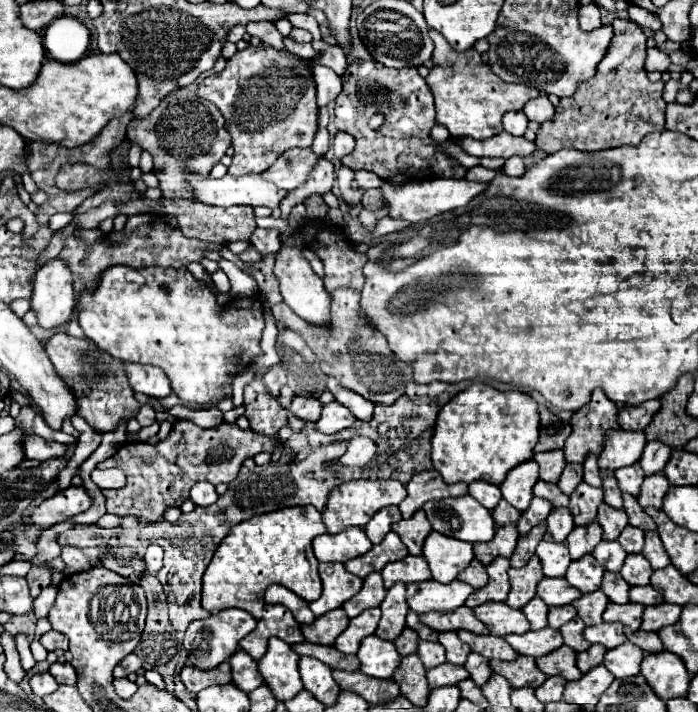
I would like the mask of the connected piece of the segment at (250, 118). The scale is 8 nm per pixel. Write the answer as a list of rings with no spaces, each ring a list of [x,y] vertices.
[[[266,44],[258,48],[248,46],[246,50],[236,52],[226,62],[226,68],[220,74],[212,74],[200,82],[198,96],[216,104],[222,116],[226,118],[226,130],[232,136],[232,148],[234,148],[232,164],[228,168],[228,174],[232,176],[268,170],[284,150],[292,146],[300,146],[300,148],[312,146],[314,134],[318,130],[318,104],[316,104],[316,90],[310,72],[290,54],[278,52]]]

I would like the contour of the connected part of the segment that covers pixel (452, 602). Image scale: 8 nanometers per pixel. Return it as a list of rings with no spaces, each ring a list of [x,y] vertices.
[[[434,580],[426,582],[414,582],[408,584],[406,600],[410,610],[416,614],[426,614],[426,612],[450,612],[466,602],[466,598],[472,594],[472,586],[460,580],[454,580],[450,584],[438,584]]]

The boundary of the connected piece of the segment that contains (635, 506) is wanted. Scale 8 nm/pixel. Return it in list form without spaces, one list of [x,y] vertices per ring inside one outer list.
[[[624,494],[624,510],[626,510],[632,526],[642,528],[642,530],[656,530],[654,520],[644,512],[644,508],[638,504],[638,500],[634,496]]]

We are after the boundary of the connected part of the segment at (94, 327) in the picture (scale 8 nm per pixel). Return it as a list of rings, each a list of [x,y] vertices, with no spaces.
[[[112,266],[102,272],[96,290],[82,290],[76,316],[84,334],[110,356],[124,362],[152,364],[166,372],[174,394],[188,404],[218,402],[232,394],[232,378],[240,374],[258,354],[264,330],[264,310],[258,298],[238,298],[238,304],[220,308],[204,282],[198,282],[186,268],[140,268]]]

